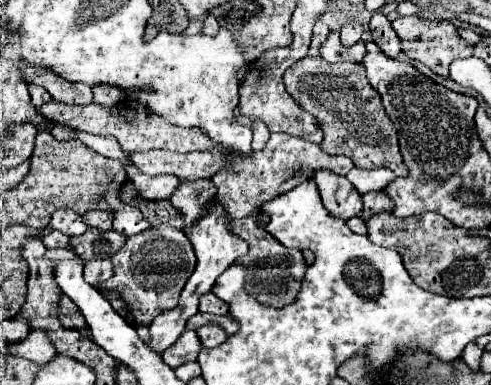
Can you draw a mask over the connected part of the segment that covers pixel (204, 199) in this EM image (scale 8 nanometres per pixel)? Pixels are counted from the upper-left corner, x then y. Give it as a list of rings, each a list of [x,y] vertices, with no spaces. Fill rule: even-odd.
[[[187,180],[181,182],[181,188],[171,196],[171,204],[179,210],[185,232],[189,232],[189,228],[201,216],[205,216],[205,208],[215,200],[215,194],[217,190],[213,188],[211,180],[195,180],[193,184],[189,184]]]

